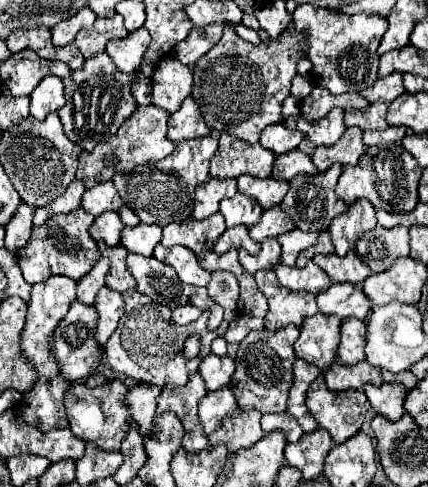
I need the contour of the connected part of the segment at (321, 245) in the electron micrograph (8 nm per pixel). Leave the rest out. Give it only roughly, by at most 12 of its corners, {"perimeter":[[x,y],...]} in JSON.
{"perimeter":[[329,231],[319,235],[319,241],[297,257],[297,267],[305,267],[317,253],[331,255],[333,243]]}

